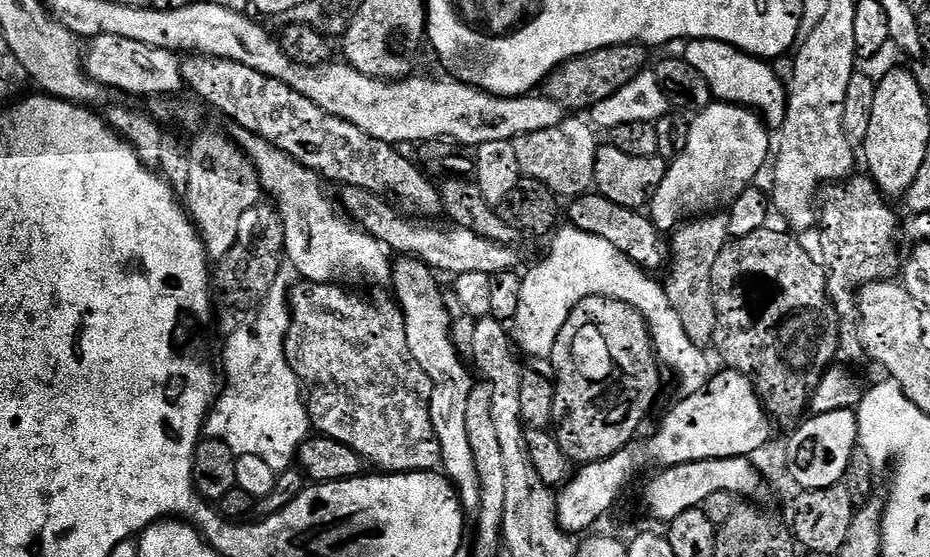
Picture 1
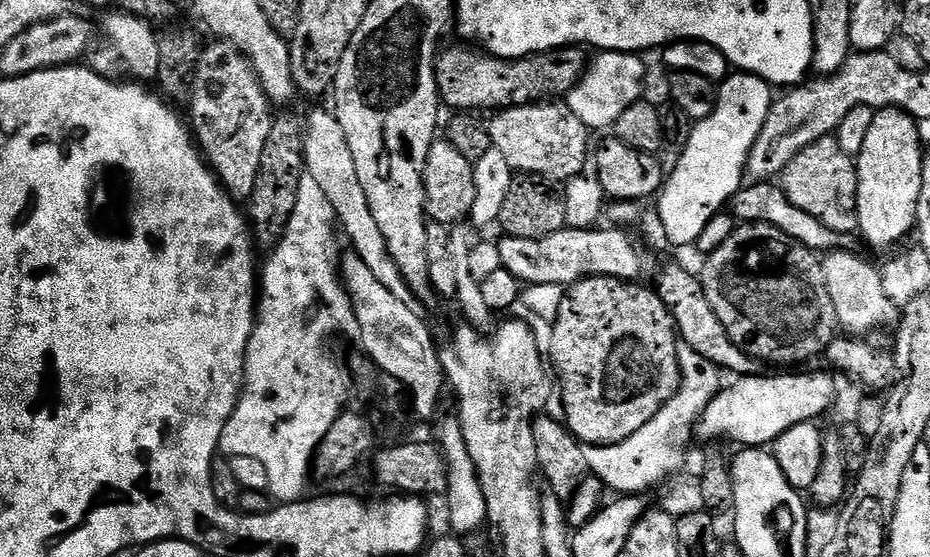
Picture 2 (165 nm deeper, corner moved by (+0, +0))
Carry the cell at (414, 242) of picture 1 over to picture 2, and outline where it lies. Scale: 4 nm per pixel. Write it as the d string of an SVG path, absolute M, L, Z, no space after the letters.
M616 226L594 228L564 227L546 238L514 238L504 236L499 241L500 262L525 285L563 284L571 286L592 276L609 276L615 280L636 282L644 272L644 256L627 236L627 231Z

